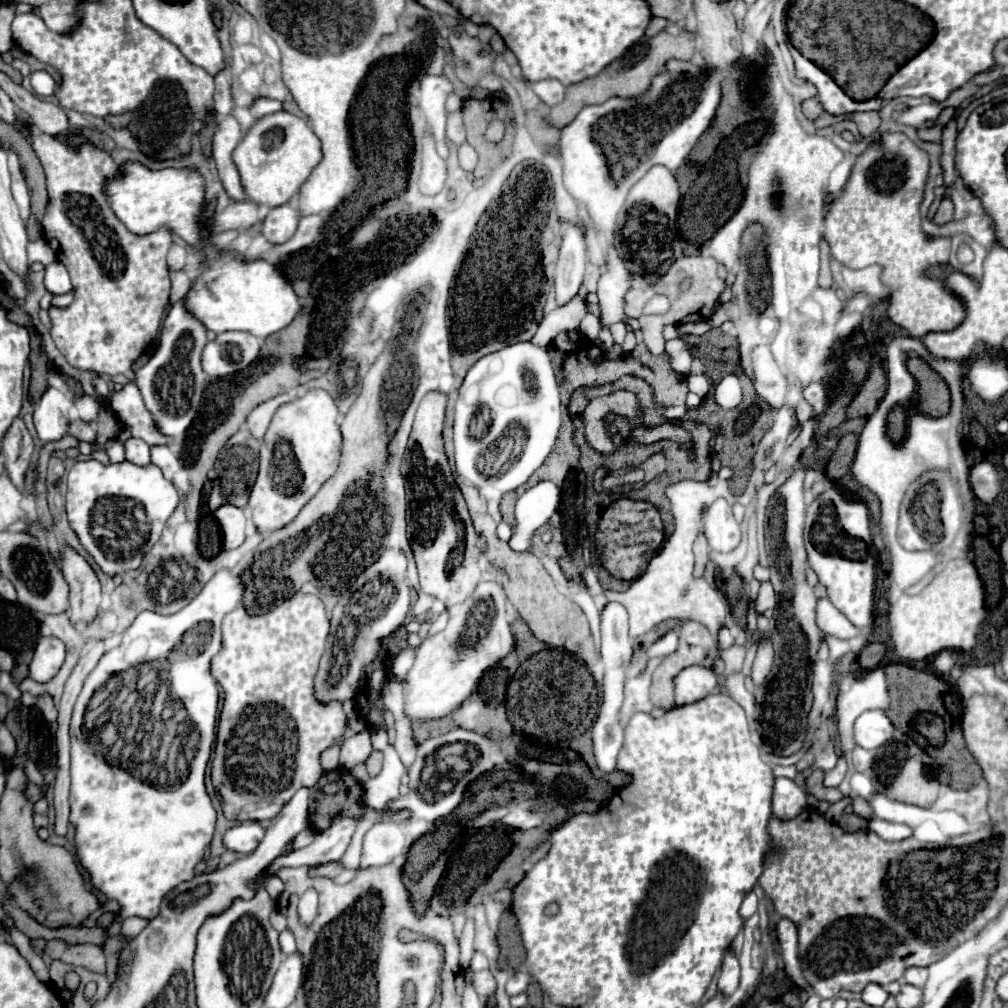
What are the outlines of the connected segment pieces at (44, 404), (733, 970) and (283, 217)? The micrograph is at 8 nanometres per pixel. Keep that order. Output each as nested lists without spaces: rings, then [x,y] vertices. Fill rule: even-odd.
[[[52,386],[46,388],[34,410],[34,426],[42,442],[58,440],[60,436],[66,434],[70,424],[70,416],[68,416],[70,406],[72,400],[68,400],[60,390]]]
[[[728,948],[726,954],[724,954],[724,960],[722,960],[718,990],[722,990],[724,994],[732,994],[738,986],[738,980],[740,980],[740,964],[738,964],[738,958],[736,958],[734,950]]]
[[[294,204],[276,206],[264,218],[262,234],[268,238],[270,244],[284,244],[294,236],[298,228],[298,220],[300,220],[300,212]]]

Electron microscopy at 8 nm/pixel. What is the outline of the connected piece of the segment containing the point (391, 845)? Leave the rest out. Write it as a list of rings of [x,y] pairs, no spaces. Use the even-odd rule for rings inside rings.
[[[382,822],[372,826],[364,836],[362,868],[384,866],[406,852],[406,836],[394,822]]]

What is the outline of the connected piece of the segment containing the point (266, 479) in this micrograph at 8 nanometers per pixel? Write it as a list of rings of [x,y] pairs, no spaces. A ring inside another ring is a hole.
[[[312,390],[312,394],[308,394],[308,400],[308,414],[302,406],[306,398],[280,406],[262,440],[260,470],[248,498],[252,522],[262,534],[288,526],[338,468],[342,434],[338,426],[340,418],[336,400],[324,390]]]

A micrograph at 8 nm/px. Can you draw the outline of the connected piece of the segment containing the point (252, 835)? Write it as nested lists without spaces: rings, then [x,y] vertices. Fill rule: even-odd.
[[[244,822],[240,826],[230,828],[224,834],[224,844],[228,850],[250,854],[258,848],[262,838],[264,838],[264,828],[258,822]]]

